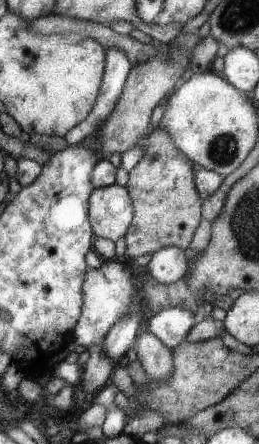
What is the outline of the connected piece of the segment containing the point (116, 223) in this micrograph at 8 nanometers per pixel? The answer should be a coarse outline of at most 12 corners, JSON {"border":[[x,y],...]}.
{"border":[[113,183],[92,194],[97,238],[115,242],[134,217],[126,187]]}

